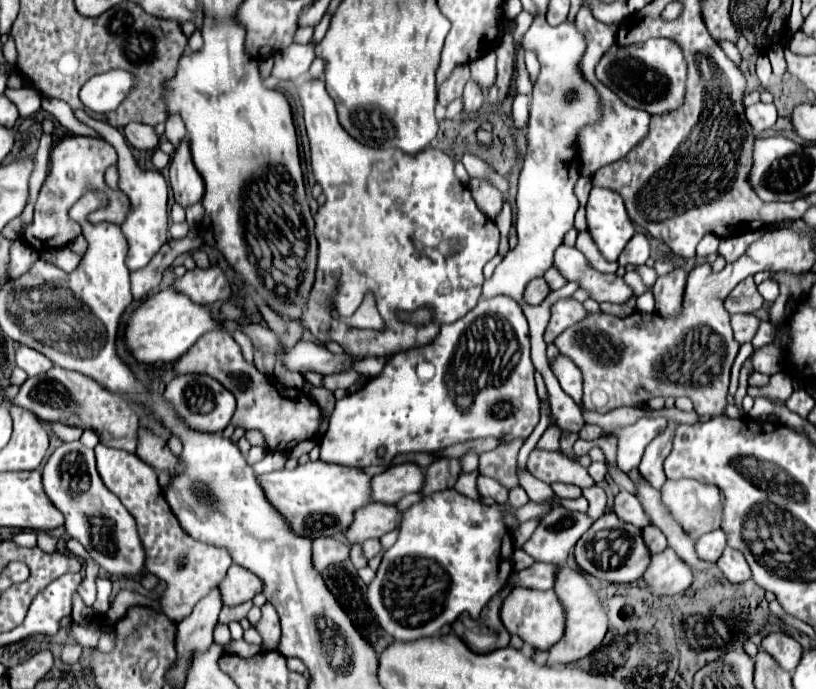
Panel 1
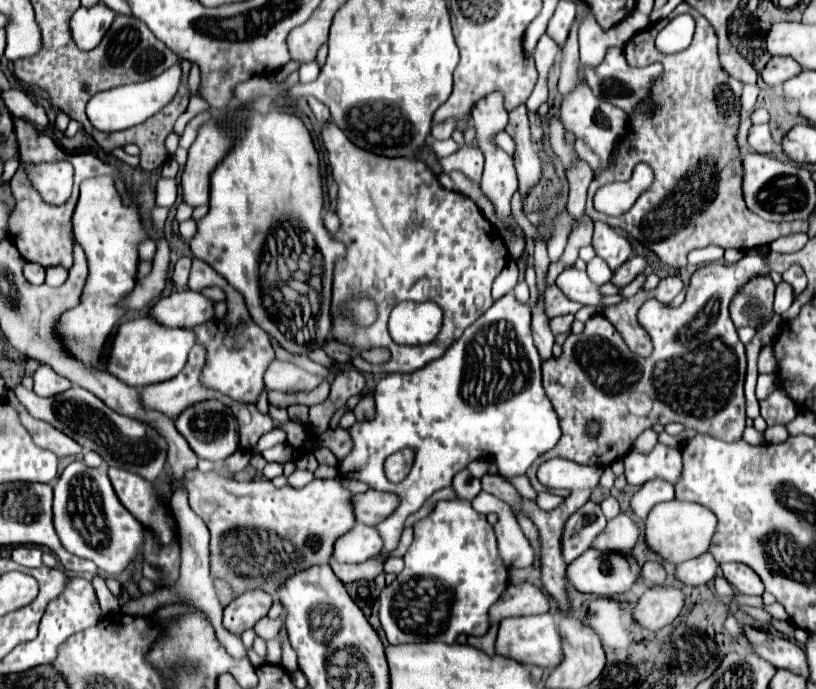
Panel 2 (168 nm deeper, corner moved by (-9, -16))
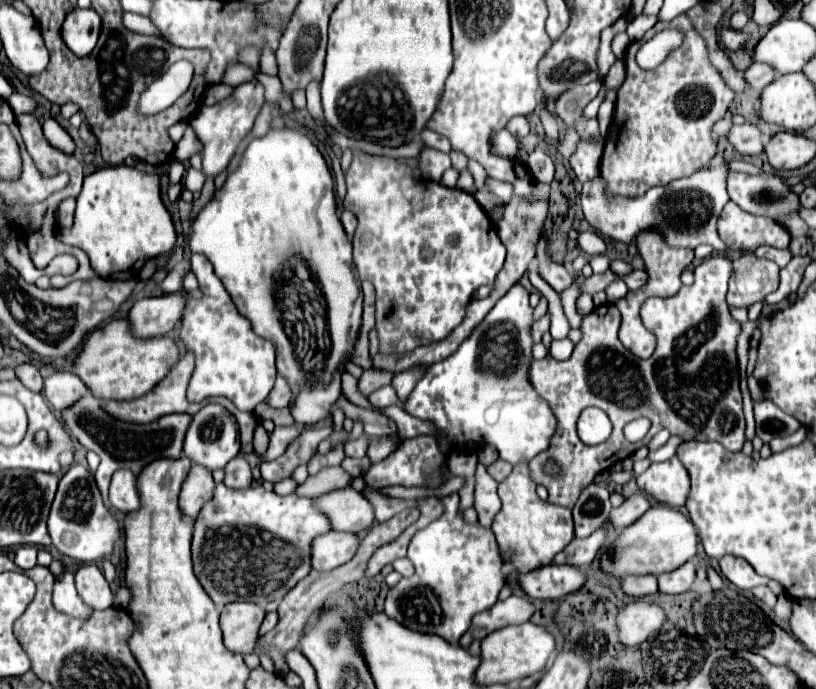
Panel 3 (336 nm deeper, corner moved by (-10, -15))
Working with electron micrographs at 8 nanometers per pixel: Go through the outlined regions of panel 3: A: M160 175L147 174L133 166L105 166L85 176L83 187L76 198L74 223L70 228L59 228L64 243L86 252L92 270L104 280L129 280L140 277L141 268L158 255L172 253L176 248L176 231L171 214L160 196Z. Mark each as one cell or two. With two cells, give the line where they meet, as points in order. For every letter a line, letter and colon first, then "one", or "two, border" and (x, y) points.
A: one

